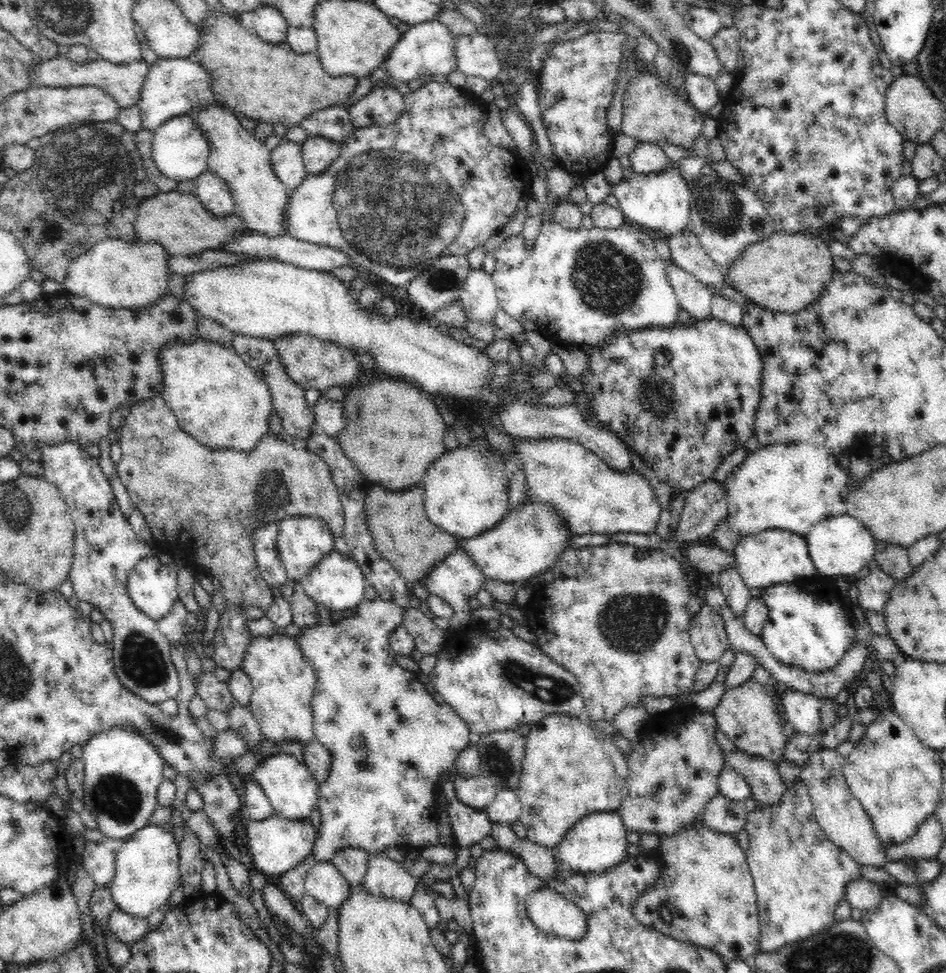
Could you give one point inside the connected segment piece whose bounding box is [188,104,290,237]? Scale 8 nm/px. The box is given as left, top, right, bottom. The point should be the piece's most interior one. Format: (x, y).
(244, 162)

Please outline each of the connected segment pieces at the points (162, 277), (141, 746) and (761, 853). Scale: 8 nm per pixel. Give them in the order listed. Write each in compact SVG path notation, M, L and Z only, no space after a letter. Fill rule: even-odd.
M120 239L99 240L87 253L70 264L66 281L61 285L64 291L88 298L90 302L99 303L100 306L116 309L147 307L155 304L160 297L170 294L167 289L167 280L170 274L174 274L170 265L168 265L170 258L171 252L168 252L168 248L165 248L162 242L138 242L136 240L128 242Z
M118 723L110 726L102 732L98 732L83 746L83 760L85 779L81 787L81 800L84 808L93 813L99 823L96 828L101 836L106 839L116 838L116 840L124 840L130 838L137 830L148 825L148 818L152 816L152 812L157 808L156 790L164 778L162 768L164 768L165 760L162 753L155 743L148 740L143 732L137 730L134 723Z
M802 782L791 784L787 787L787 791L784 796L780 798L776 803L770 806L756 806L753 811L748 813L746 816L746 822L744 826L737 832L735 837L738 839L738 843L744 849L746 860L749 864L750 872L753 876L756 896L757 896L757 918L760 928L760 942L758 944L761 953L772 954L778 953L779 950L786 949L788 945L796 945L799 942L807 941L808 938L812 938L816 934L820 934L823 930L828 930L832 925L835 924L834 909L840 900L846 900L846 890L848 884L852 881L864 880L858 869L859 864L849 856L844 850L837 848L836 845L832 844L832 841L825 836L825 832L820 828L820 825L816 822L814 816L814 805L811 801L806 785Z

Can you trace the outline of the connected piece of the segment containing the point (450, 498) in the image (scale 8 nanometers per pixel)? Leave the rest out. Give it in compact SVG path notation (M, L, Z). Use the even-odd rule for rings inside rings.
M486 436L472 439L464 448L459 446L457 449L448 450L428 468L421 484L424 488L423 505L428 519L434 526L456 538L479 537L480 534L498 526L508 514L509 488L514 473L515 470L511 470L505 456L490 446Z

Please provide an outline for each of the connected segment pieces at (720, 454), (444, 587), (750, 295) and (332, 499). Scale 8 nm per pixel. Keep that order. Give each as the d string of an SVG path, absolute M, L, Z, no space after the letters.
M691 317L689 323L683 326L676 324L668 328L652 327L616 334L606 344L585 346L581 354L585 358L583 366L587 366L587 369L580 374L579 379L583 384L583 392L586 393L592 404L596 420L616 434L632 453L635 452L640 456L646 467L658 475L658 479L680 492L690 492L711 481L712 473L720 468L724 458L727 458L732 452L742 449L746 441L755 434L755 414L759 408L759 402L762 400L763 359L758 347L751 339L751 335L741 325L732 326L714 317L707 321L698 321Z
M461 548L449 554L443 561L440 561L434 569L431 570L430 576L422 579L426 590L430 595L438 596L453 608L453 615L449 618L448 629L451 633L461 632L468 622L470 622L470 609L468 602L476 596L478 590L485 585L485 576L482 571L469 558L467 552Z
M776 231L766 241L755 242L750 247L730 269L725 270L726 286L735 288L740 294L746 295L747 301L768 310L798 313L808 308L819 300L836 272L827 243L816 235Z
M158 394L152 398L137 402L130 406L130 413L124 419L124 423L118 429L120 446L122 448L122 458L116 464L116 474L122 481L124 487L132 499L132 504L144 515L144 520L150 529L151 542L155 545L156 549L161 552L168 552L173 555L173 558L178 559L178 563L183 566L188 566L195 572L202 572L208 574L210 577L215 576L219 578L222 583L222 596L224 602L244 602L248 606L260 608L260 610L267 611L268 607L274 603L275 597L272 594L272 588L267 584L256 562L256 555L254 554L254 545L250 540L251 535L257 530L257 527L266 521L280 522L288 516L310 516L326 522L328 527L333 531L336 536L342 538L347 536L347 520L346 514L343 510L343 502L340 500L339 491L336 489L335 480L332 479L332 472L328 464L320 459L319 455L314 455L306 448L298 443L290 443L286 439L278 439L277 436L264 437L255 446L250 454L238 453L233 450L214 450L208 449L207 446L201 445L192 435L184 432L178 424L176 415L168 408L164 399Z

